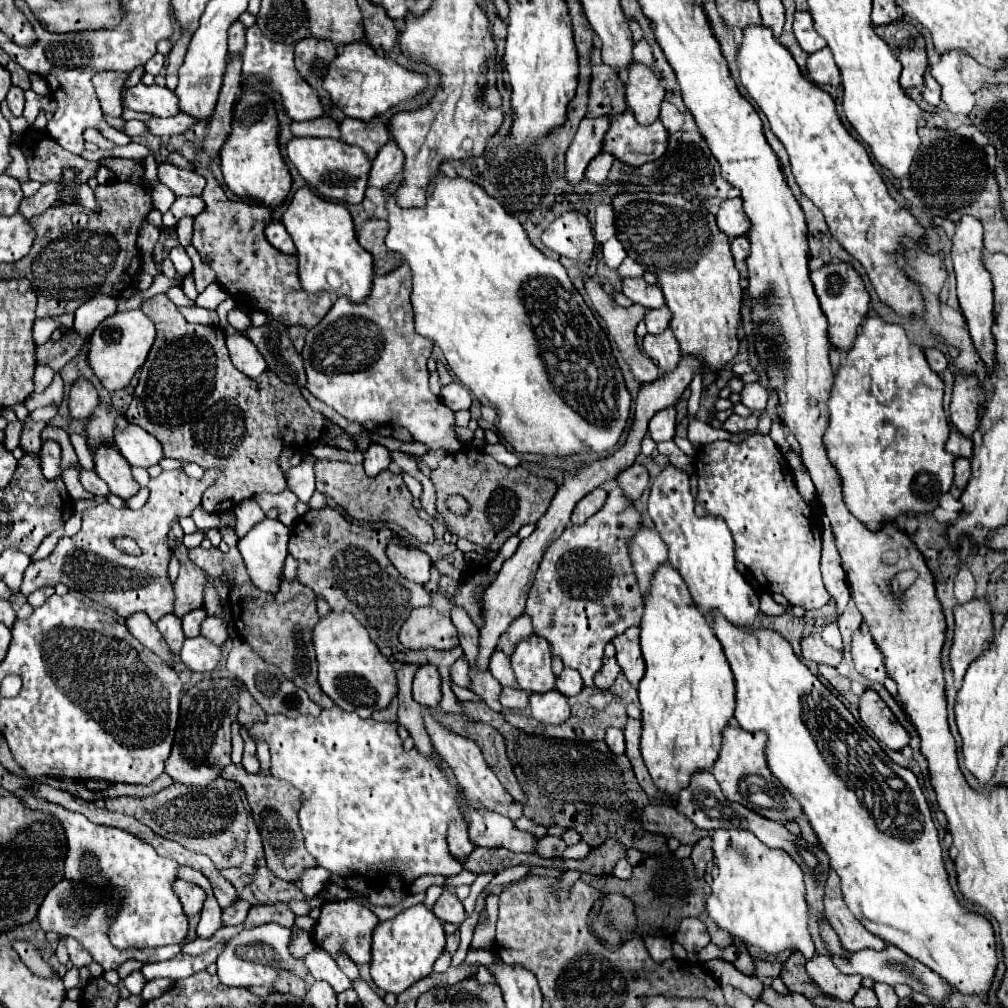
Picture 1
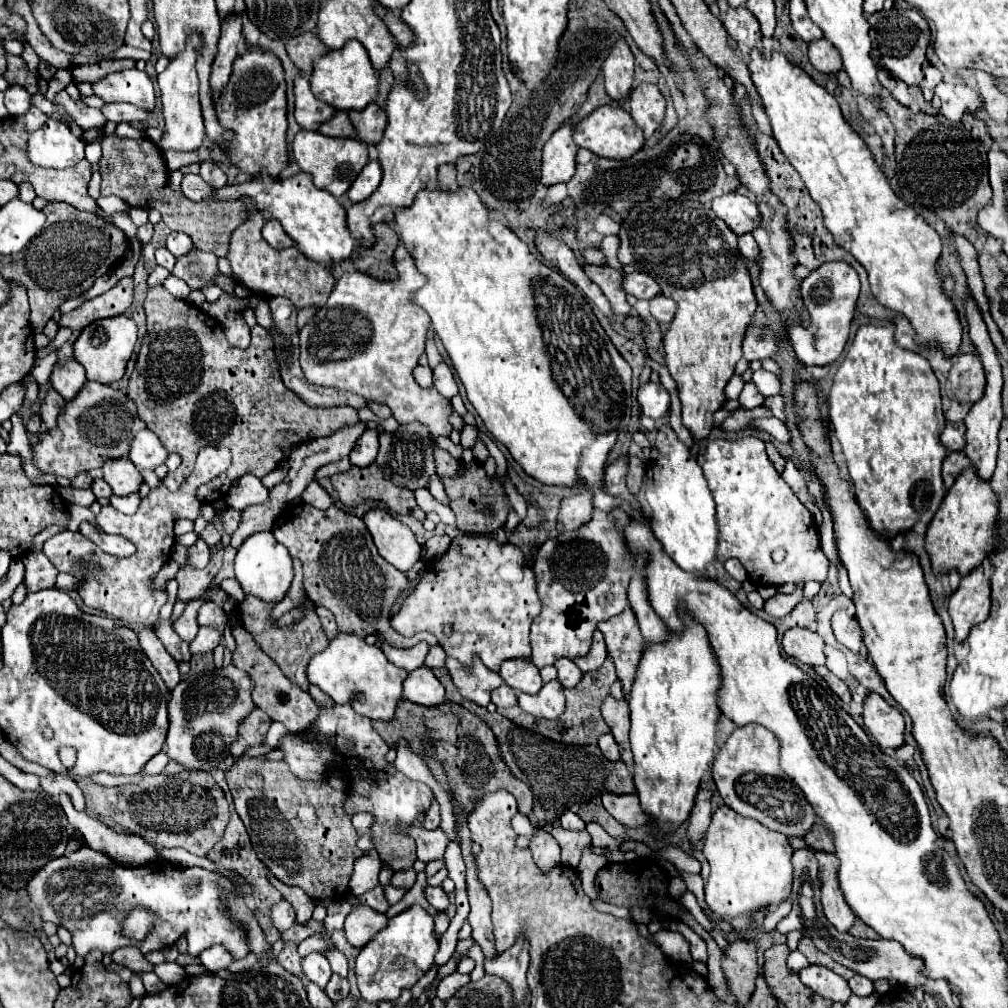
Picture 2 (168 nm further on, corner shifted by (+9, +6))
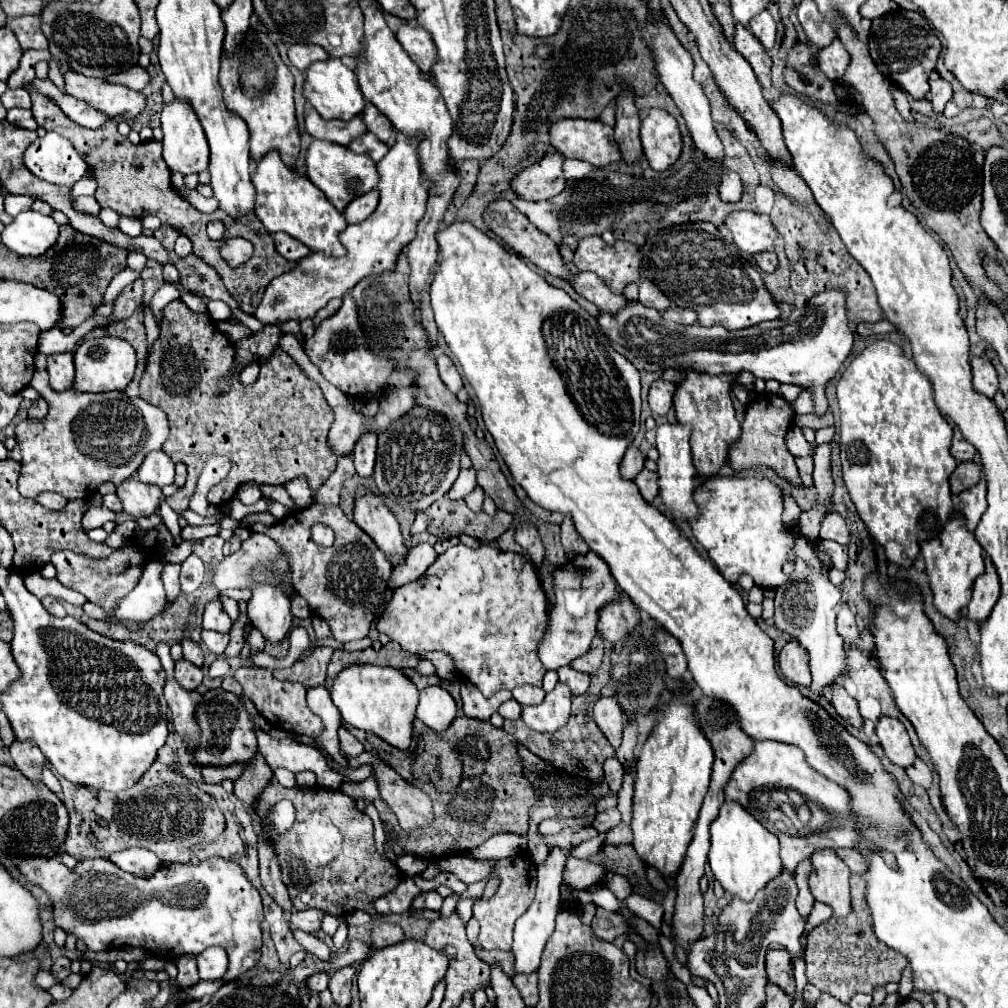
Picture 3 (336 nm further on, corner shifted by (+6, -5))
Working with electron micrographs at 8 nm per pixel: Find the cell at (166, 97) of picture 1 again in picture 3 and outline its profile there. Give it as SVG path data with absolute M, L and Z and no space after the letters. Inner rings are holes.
M72 70L64 74L64 88L68 94L84 100L94 110L122 120L134 120L146 106L146 98L140 92L110 84L102 78L88 78Z

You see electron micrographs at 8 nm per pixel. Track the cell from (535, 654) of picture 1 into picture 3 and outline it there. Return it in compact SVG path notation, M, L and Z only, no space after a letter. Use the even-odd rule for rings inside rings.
M516 686L512 690L512 694L514 694L514 700L520 702L522 706L540 704L544 700L544 690L542 688L534 688L534 686Z

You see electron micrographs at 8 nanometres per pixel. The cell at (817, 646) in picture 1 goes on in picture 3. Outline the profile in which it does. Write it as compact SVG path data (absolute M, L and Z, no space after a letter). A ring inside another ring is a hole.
M790 640L780 650L778 666L780 666L780 672L784 674L784 678L790 680L792 684L796 684L796 686L810 686L808 656L804 654L804 648L796 640Z

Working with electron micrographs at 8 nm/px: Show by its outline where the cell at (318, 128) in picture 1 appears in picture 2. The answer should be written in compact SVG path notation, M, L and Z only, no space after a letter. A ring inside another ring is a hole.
M337 111L329 121L321 123L317 131L331 137L353 137L353 127L349 127L349 117L343 111Z

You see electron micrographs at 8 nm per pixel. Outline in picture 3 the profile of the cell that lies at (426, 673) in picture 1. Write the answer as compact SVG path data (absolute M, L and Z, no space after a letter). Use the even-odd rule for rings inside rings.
M428 686L420 690L420 704L416 716L432 730L446 730L456 718L456 702L454 698L440 686Z

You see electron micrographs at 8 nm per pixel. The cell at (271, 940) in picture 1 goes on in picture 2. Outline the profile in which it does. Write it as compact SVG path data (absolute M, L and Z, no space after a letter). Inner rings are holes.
M217 945L217 947L209 947L199 955L203 967L211 973L217 973L221 969L227 969L233 963L233 955L229 951L225 951L225 947Z

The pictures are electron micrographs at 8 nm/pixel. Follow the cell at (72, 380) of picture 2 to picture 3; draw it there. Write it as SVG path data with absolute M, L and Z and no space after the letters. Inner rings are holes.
M62 352L62 354L46 356L46 370L50 374L50 386L56 392L72 388L72 378L74 378L72 352Z

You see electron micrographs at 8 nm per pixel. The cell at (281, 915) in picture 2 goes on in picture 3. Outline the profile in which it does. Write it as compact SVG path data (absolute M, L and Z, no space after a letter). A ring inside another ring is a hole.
M304 910L304 912L294 912L292 914L292 926L304 930L304 932L318 932L322 928L322 918L326 916L324 910Z

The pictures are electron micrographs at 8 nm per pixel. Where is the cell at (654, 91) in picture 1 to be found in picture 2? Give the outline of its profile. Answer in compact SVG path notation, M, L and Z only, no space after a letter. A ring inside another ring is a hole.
M635 83L629 95L629 113L649 139L663 123L665 97L653 83Z

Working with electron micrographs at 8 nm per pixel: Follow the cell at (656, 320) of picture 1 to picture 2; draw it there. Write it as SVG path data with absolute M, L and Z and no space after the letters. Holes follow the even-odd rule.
M657 295L649 301L649 305L651 305L651 315L657 319L657 323L669 325L669 321L673 319L673 311L677 309L673 299L665 299L663 295Z

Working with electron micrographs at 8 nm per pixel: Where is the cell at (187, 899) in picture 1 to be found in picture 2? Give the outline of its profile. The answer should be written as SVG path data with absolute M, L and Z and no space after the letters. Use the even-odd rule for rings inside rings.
M81 847L69 855L53 859L29 881L29 897L39 909L43 921L65 927L73 935L73 949L79 957L85 957L91 951L101 951L111 955L115 949L137 945L143 955L151 951L163 951L171 947L181 935L187 935L193 943L197 955L213 945L223 945L235 959L241 959L249 953L245 935L241 927L235 927L229 921L229 915L221 911L221 891L217 885L235 889L241 895L251 895L249 885L237 875L243 883L241 889L233 887L225 877L205 871L201 867L175 867L165 861L155 861L149 867L125 867L117 861L111 861L107 855ZM143 905L153 909L157 917L157 927L153 935L145 941L125 939L121 935L121 919L125 917L127 907Z

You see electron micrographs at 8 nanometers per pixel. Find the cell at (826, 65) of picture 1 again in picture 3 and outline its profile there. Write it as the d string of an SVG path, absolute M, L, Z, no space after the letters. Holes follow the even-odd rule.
M834 38L834 42L826 48L820 50L818 54L818 64L820 70L830 78L830 80L842 80L848 64L850 64L850 54L842 46L840 38Z

